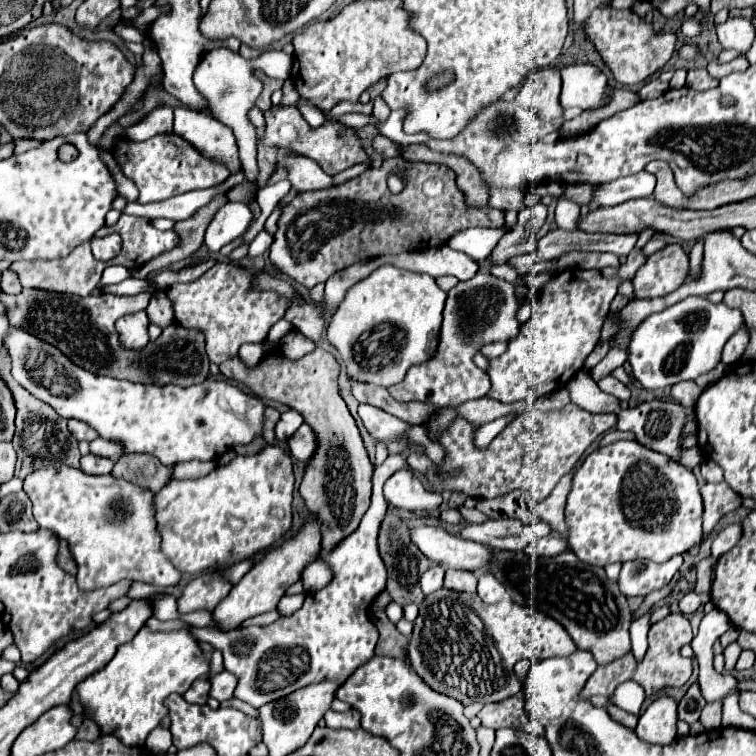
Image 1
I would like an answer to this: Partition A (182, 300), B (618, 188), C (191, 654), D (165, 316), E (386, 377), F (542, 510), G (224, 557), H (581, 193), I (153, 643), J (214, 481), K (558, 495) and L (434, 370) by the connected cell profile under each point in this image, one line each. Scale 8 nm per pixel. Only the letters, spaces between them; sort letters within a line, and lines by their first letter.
A
B
C I
D
E
F K
G J
H
L

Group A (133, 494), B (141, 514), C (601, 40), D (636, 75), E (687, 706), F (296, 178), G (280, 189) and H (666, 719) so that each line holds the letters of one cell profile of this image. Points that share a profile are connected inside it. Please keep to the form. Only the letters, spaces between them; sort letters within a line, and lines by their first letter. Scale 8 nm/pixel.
A B
C D
E
F
G
H

